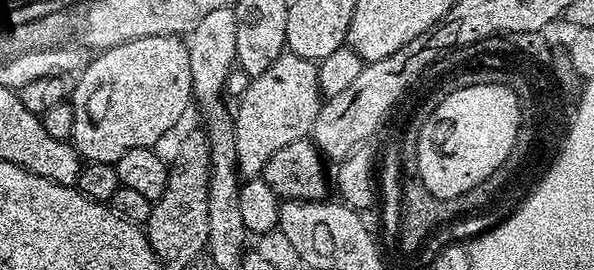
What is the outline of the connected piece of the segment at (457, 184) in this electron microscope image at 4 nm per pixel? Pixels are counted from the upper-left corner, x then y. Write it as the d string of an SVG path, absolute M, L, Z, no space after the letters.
M506 84L470 85L469 88L458 89L450 93L428 116L422 125L417 145L417 175L422 179L422 185L434 197L448 199L458 197L473 189L480 181L486 181L503 162L510 157L514 149L519 131L514 118L514 103L518 100L515 90Z

